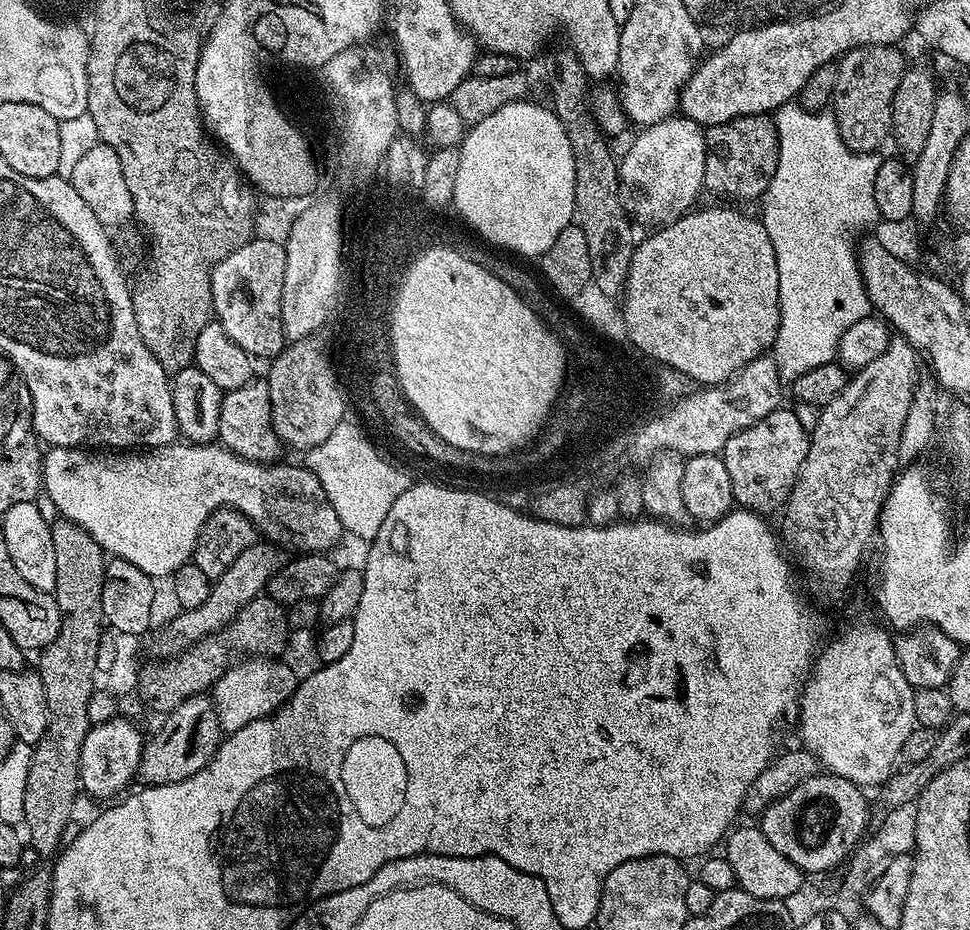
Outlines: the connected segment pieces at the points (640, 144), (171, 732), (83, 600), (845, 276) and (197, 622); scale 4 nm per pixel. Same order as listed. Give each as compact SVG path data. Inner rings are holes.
M677 114L668 119L650 124L639 129L640 132L632 140L632 145L618 160L620 169L620 197L624 209L637 225L652 224L663 226L673 224L680 216L689 211L697 203L696 198L700 192L705 191L704 171L706 170L706 142L705 129L696 124L689 116Z
M208 694L191 696L175 710L163 717L160 729L144 741L138 780L141 785L182 782L202 770L220 748L222 729L216 717L216 705Z
M57 518L51 523L52 541L54 542L54 566L56 567L55 598L60 607L62 626L58 638L50 642L40 653L38 671L42 678L42 690L46 690L46 706L48 707L48 725L46 734L32 749L30 774L26 777L26 836L30 841L30 848L41 852L49 858L57 855L62 841L65 839L64 831L68 828L68 819L72 816L72 807L76 804L76 795L81 795L80 786L80 759L82 758L82 742L86 742L86 734L90 727L90 714L86 710L90 707L90 698L95 688L95 672L101 663L100 639L106 621L102 610L102 586L104 585L104 566L106 553L98 542L85 528L80 528L74 522Z
M789 102L776 109L774 119L778 134L778 158L781 162L844 160L844 189L841 192L836 188L828 189L824 184L816 184L812 176L805 180L791 180L784 170L780 170L762 197L762 219L766 234L770 234L770 242L774 242L774 258L778 262L780 325L774 355L781 377L791 382L806 374L806 370L814 370L814 366L833 363L842 334L846 334L846 330L850 330L854 322L862 322L862 318L866 318L873 311L860 273L858 237L863 228L868 228L880 220L880 211L874 202L872 173L880 165L881 157L870 152L852 152L846 147L838 130L838 122L831 111L813 110L805 108L803 103Z
M257 542L242 550L242 554L238 554L238 558L234 558L234 562L226 566L223 574L212 581L210 598L206 598L202 606L177 611L177 616L153 638L152 644L160 655L157 657L175 658L199 640L220 632L255 596L261 595L267 589L268 581L285 563L285 553L271 542Z

